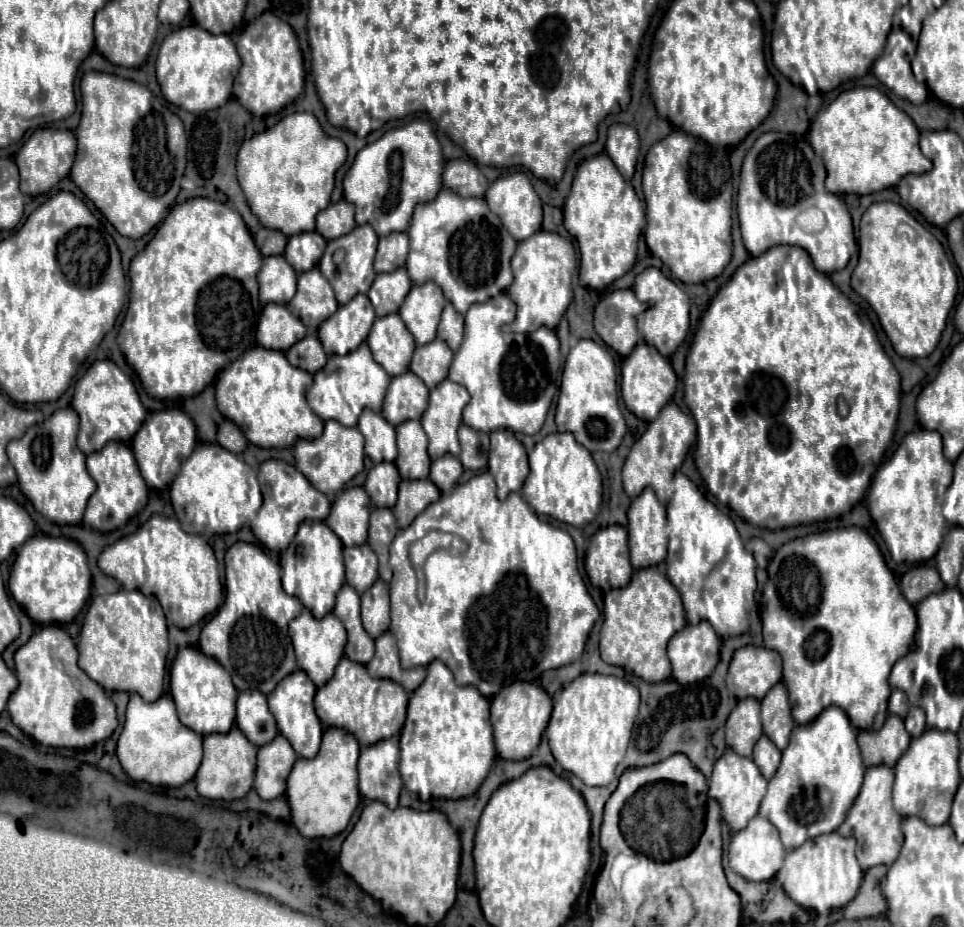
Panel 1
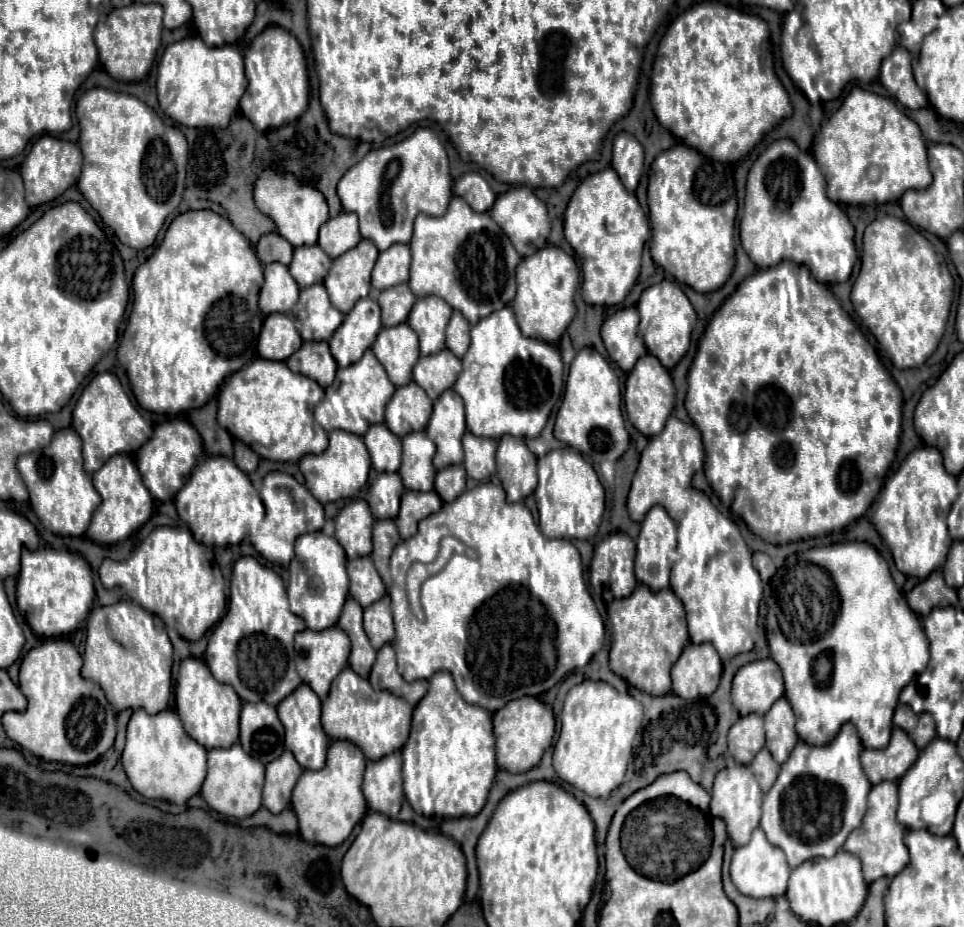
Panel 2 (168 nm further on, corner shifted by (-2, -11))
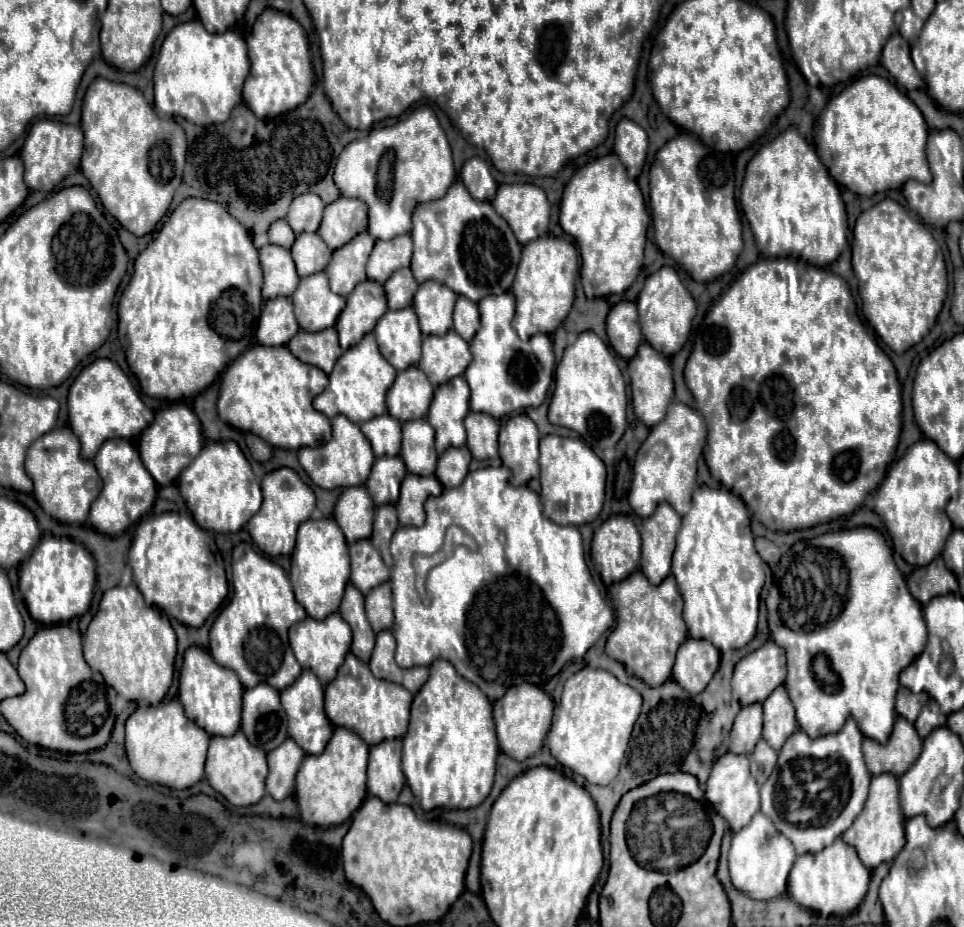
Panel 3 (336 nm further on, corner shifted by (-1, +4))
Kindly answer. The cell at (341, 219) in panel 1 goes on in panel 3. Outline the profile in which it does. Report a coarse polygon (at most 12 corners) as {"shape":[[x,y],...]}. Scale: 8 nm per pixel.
{"shape":[[340,196],[318,228],[336,250],[366,228],[360,200]]}

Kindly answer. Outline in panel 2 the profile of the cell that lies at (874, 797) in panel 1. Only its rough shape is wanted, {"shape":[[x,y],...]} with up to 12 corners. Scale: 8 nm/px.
{"shape":[[897,783],[869,793],[861,827],[843,845],[867,883],[909,863],[895,819]]}

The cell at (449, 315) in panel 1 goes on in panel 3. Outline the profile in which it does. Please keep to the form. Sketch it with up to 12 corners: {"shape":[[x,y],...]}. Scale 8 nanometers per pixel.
{"shape":[[466,296],[454,306],[454,326],[466,342],[480,326],[478,306]]}

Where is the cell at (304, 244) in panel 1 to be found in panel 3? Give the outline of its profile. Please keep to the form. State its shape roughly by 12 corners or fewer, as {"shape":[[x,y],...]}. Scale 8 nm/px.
{"shape":[[318,234],[296,236],[290,252],[300,276],[324,270],[332,250]]}

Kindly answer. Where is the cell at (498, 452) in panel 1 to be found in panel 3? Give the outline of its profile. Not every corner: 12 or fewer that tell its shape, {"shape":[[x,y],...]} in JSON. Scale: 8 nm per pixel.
{"shape":[[526,414],[500,428],[510,484],[538,478],[538,428]]}

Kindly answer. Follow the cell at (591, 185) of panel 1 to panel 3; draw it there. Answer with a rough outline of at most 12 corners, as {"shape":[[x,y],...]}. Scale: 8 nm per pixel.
{"shape":[[616,154],[568,182],[559,224],[588,298],[636,280],[650,216]]}

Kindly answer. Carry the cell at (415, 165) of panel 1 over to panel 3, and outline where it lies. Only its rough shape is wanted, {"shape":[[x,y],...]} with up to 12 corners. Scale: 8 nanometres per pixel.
{"shape":[[436,114],[350,142],[334,182],[378,240],[456,178]]}

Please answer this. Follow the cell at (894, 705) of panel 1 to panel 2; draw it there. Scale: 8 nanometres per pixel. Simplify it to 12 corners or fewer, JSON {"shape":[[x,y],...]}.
{"shape":[[897,705],[893,725],[911,733],[917,713],[909,705]]}

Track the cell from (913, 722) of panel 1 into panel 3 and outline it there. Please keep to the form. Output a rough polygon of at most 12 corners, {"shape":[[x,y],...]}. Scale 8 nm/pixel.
{"shape":[[934,700],[922,708],[914,726],[926,738],[946,724],[946,716]]}

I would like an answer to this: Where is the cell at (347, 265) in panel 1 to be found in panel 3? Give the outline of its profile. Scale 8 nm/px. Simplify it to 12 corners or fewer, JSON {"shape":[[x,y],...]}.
{"shape":[[360,232],[334,250],[326,276],[334,294],[346,298],[366,280],[376,240]]}

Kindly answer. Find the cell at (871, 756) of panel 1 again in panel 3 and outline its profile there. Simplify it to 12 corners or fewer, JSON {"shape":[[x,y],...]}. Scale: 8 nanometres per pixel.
{"shape":[[896,718],[886,744],[864,738],[866,766],[902,776],[918,758],[914,724]]}

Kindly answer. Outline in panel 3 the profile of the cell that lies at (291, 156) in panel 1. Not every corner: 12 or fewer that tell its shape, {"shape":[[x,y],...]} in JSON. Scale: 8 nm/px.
{"shape":[[306,192],[290,202],[286,222],[300,232],[316,232],[324,202]]}

